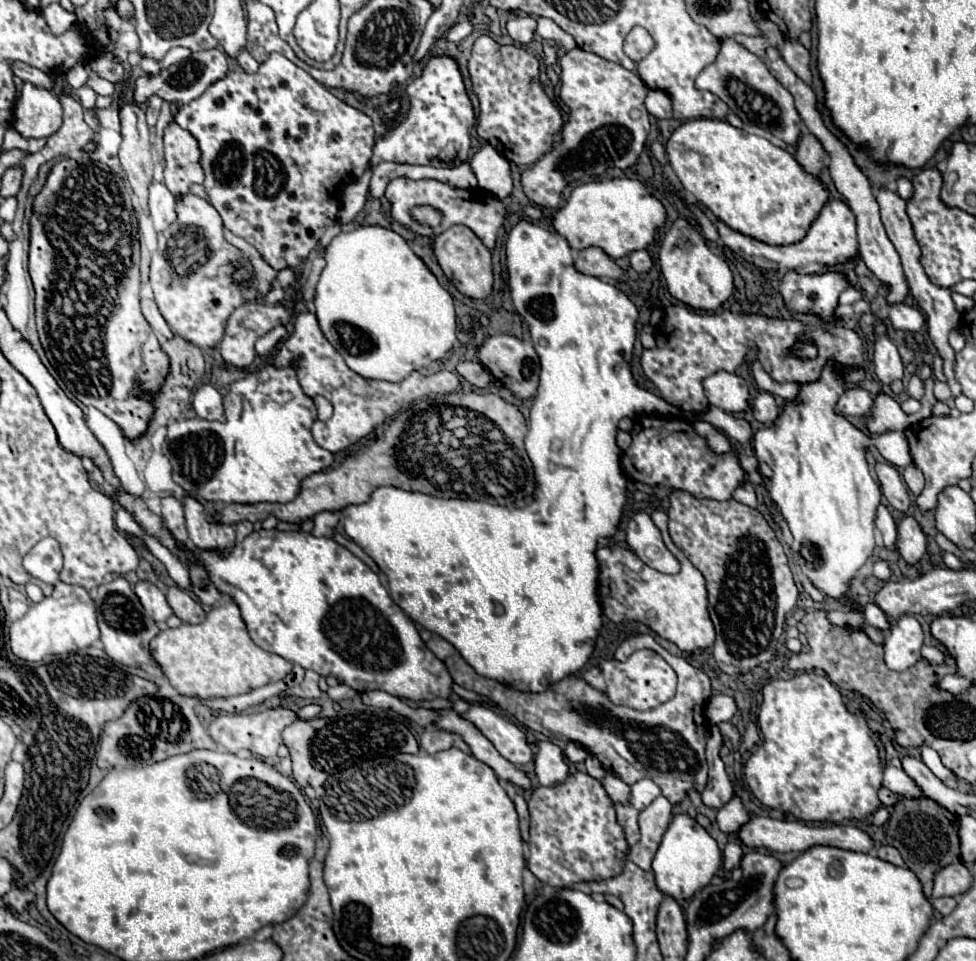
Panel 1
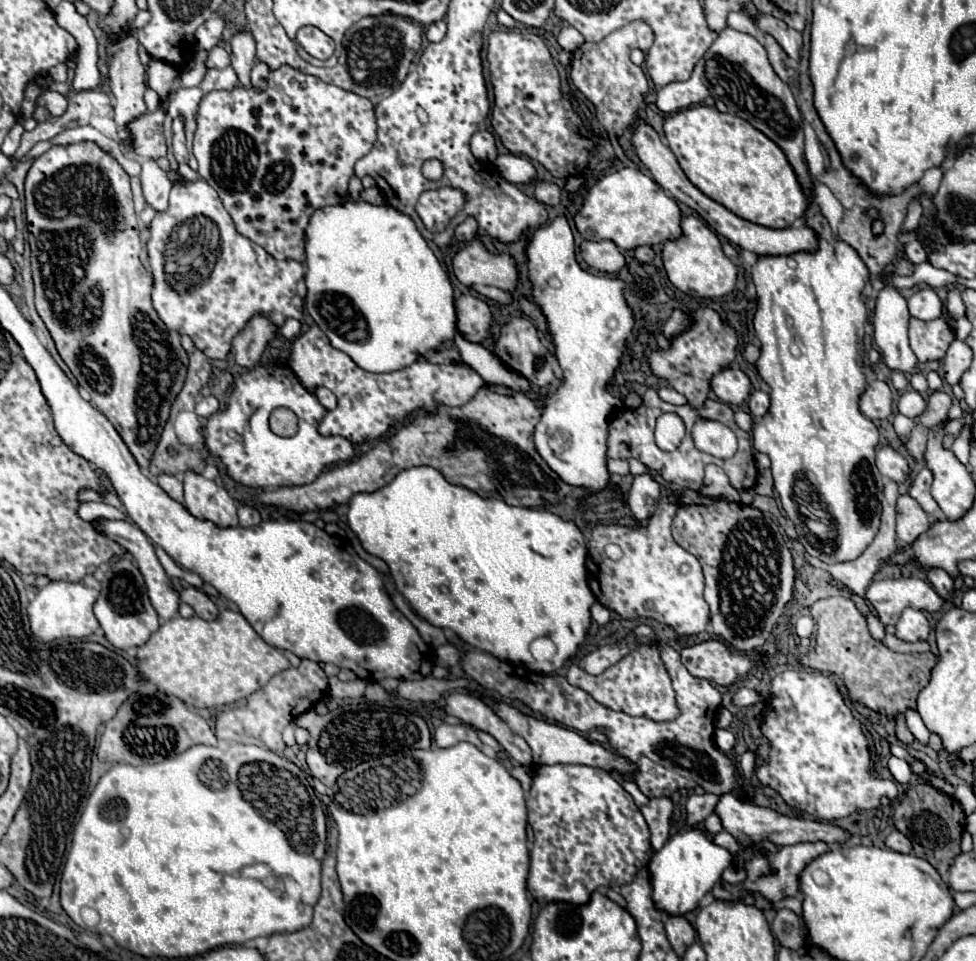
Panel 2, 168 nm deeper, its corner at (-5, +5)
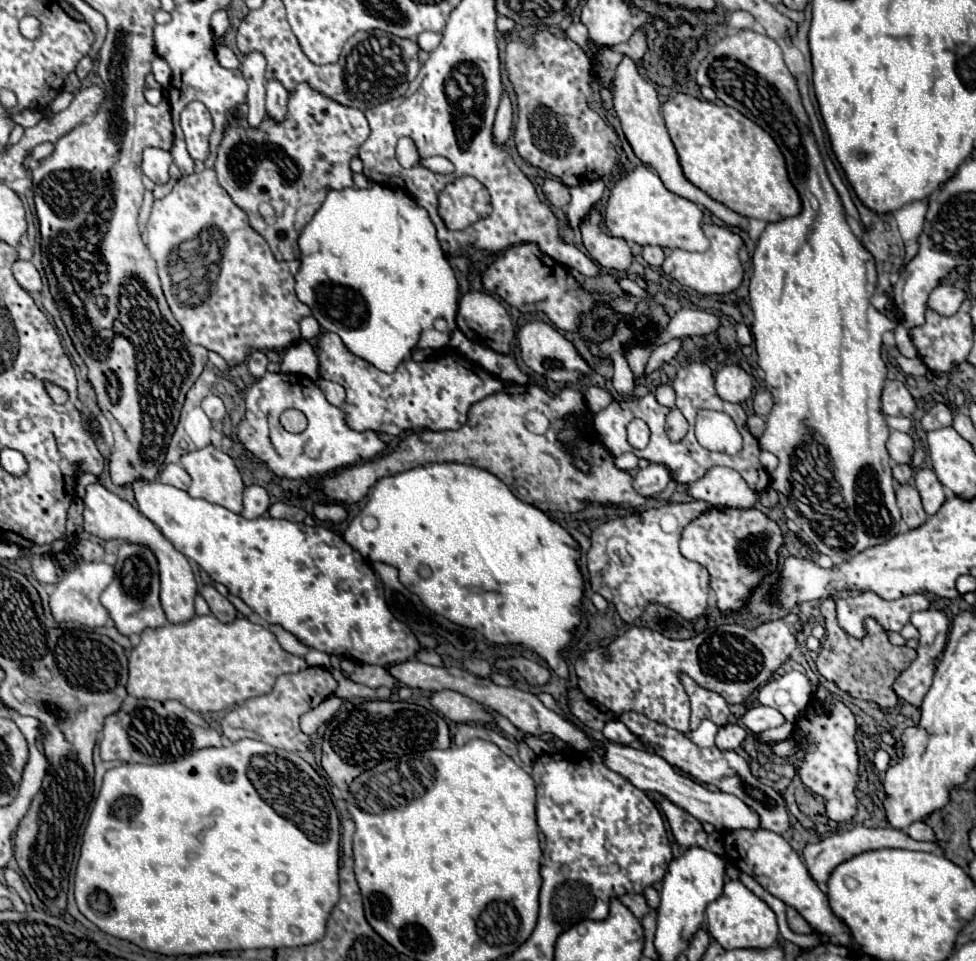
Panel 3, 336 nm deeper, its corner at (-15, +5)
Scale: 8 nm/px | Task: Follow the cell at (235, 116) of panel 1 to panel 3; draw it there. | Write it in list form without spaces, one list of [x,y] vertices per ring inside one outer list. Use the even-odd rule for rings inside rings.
[[[298,83],[296,89],[290,91],[288,115],[282,121],[276,121],[270,115],[266,115],[258,127],[250,127],[246,123],[240,123],[238,111],[232,111],[232,115],[228,115],[224,137],[218,145],[214,171],[218,175],[218,183],[230,195],[230,199],[240,209],[246,211],[252,229],[266,239],[274,257],[278,261],[300,259],[300,249],[298,249],[300,231],[304,231],[304,227],[312,221],[312,215],[316,215],[316,211],[324,203],[326,193],[330,189],[342,191],[344,187],[354,187],[350,161],[358,155],[360,143],[364,143],[368,135],[370,135],[370,127],[368,127],[368,119],[364,111],[356,107],[344,107],[342,103],[336,103],[334,99],[320,95],[320,91],[312,91],[308,83]],[[262,201],[268,201],[274,207],[276,211],[274,225],[268,225],[258,213],[258,205]]]

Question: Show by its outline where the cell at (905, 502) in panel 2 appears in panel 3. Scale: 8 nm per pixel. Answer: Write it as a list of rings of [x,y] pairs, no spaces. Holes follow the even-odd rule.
[[[900,485],[896,489],[896,499],[898,499],[898,509],[902,511],[902,519],[910,529],[916,529],[926,523],[928,515],[922,507],[920,493],[912,485]]]

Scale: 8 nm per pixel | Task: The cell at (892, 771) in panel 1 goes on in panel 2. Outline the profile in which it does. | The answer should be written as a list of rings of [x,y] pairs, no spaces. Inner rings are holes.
[[[890,757],[890,759],[888,759],[888,769],[890,769],[890,773],[894,775],[894,779],[896,779],[898,783],[908,783],[908,781],[910,781],[912,771],[910,771],[910,765],[908,765],[904,759]]]

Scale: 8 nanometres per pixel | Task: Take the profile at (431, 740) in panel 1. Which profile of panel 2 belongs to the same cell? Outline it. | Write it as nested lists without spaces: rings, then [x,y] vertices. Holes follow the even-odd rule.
[[[442,723],[440,727],[436,727],[434,731],[434,741],[438,747],[452,747],[460,741],[468,741],[468,743],[474,743],[476,747],[480,747],[482,751],[486,753],[492,753],[480,739],[478,739],[478,733],[468,727],[468,725],[448,725],[448,723]]]

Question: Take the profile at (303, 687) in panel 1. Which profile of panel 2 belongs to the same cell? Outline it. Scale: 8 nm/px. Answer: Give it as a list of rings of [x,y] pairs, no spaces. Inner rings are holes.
[[[304,659],[298,667],[290,667],[278,675],[274,675],[260,691],[248,697],[246,707],[236,707],[222,711],[216,719],[216,737],[224,741],[238,741],[238,743],[256,743],[270,751],[282,753],[286,743],[282,741],[282,729],[302,715],[304,711],[312,709],[318,701],[322,701],[324,693],[328,693],[328,677],[326,673],[314,663]]]

